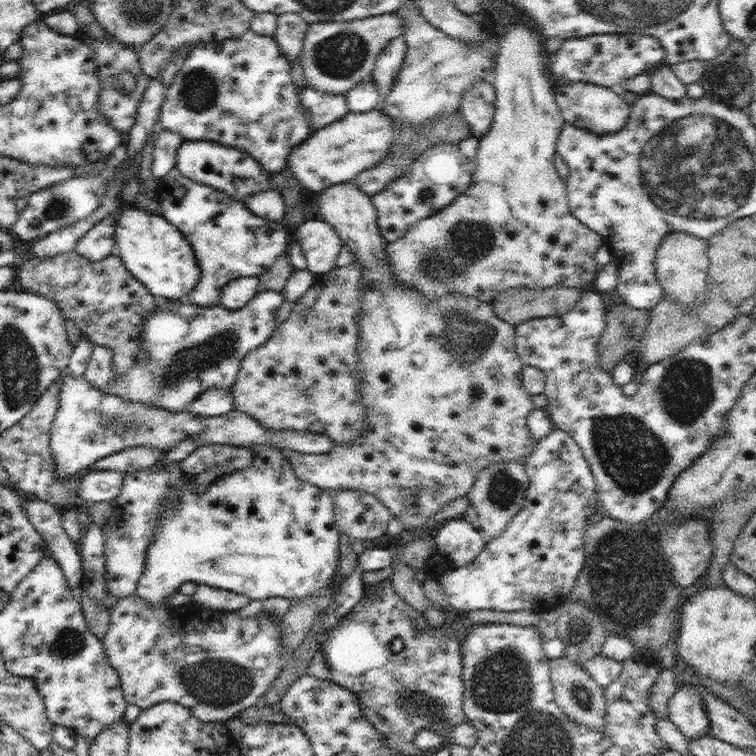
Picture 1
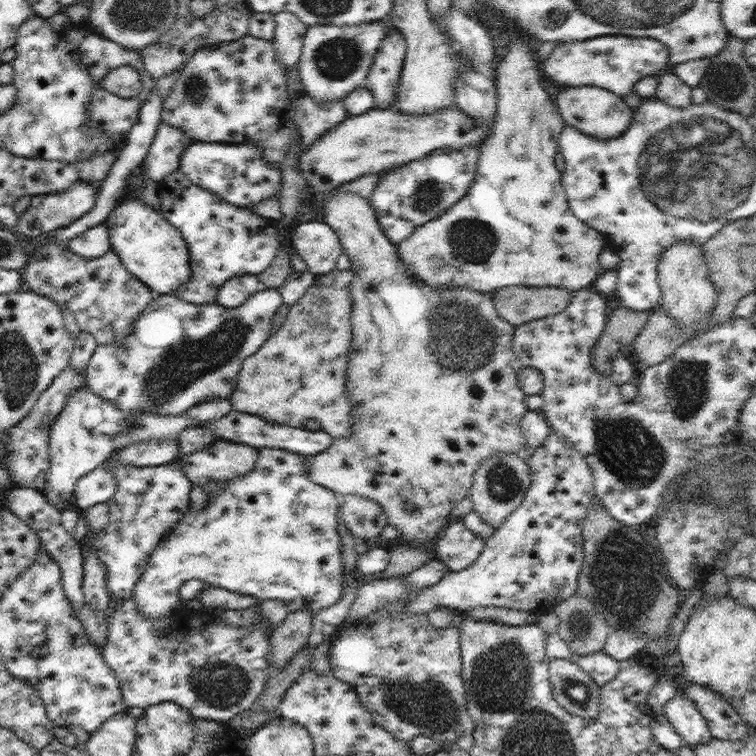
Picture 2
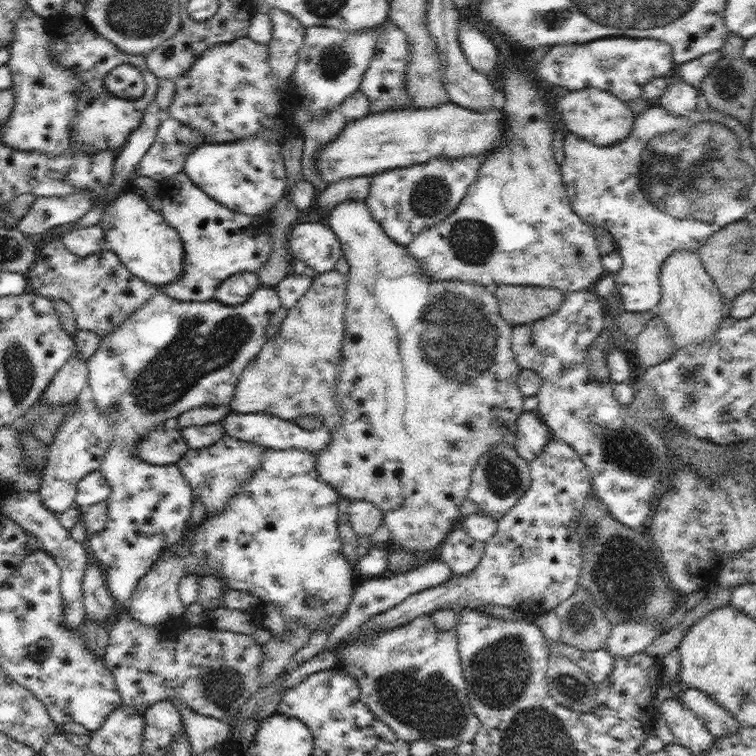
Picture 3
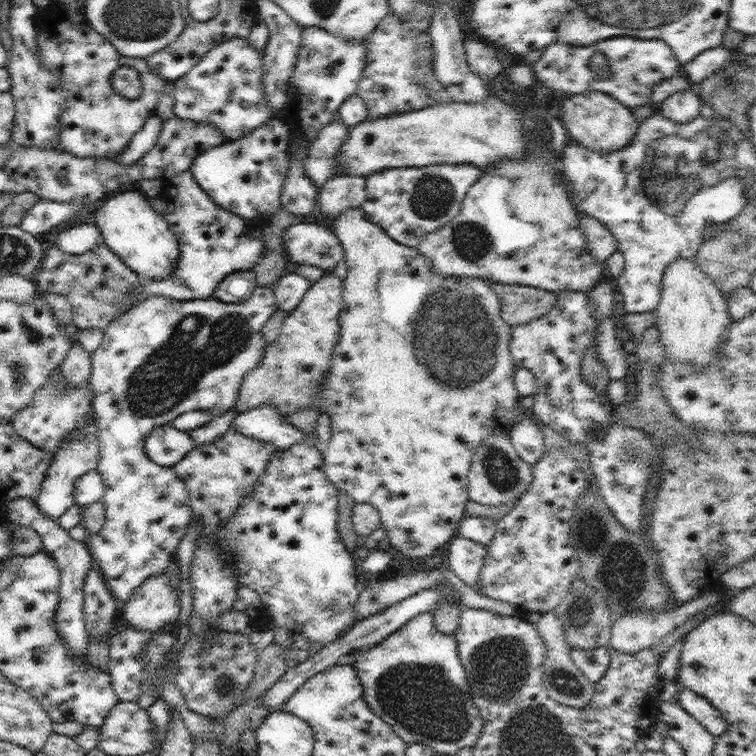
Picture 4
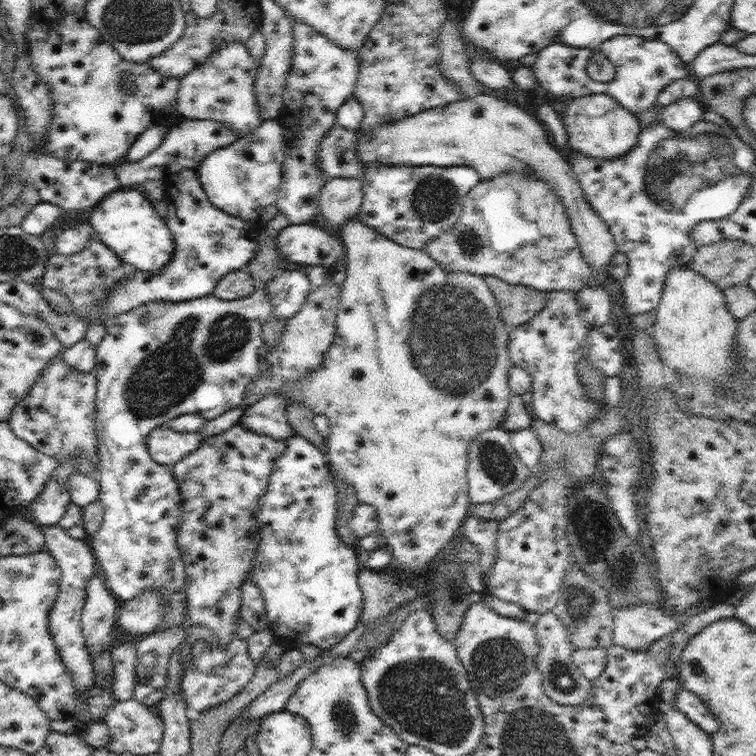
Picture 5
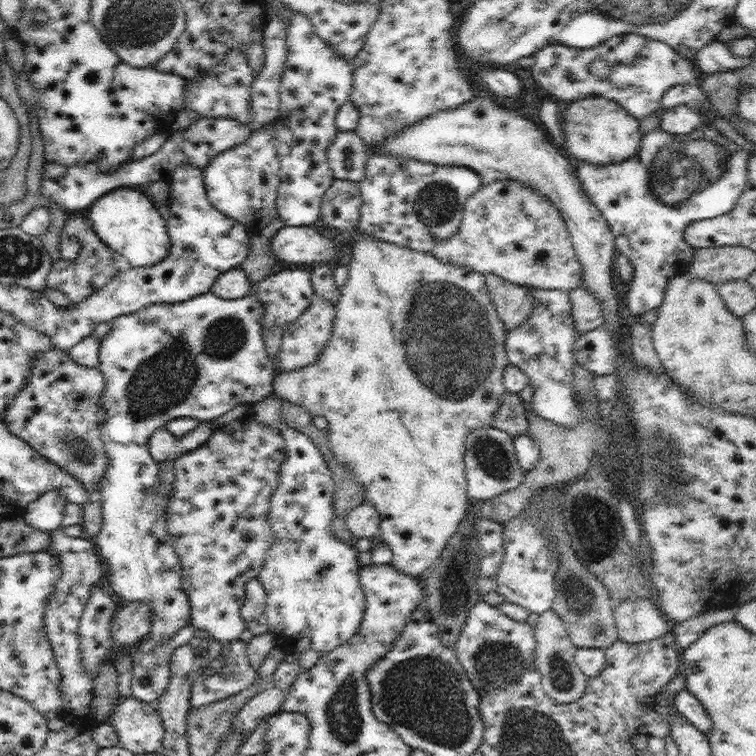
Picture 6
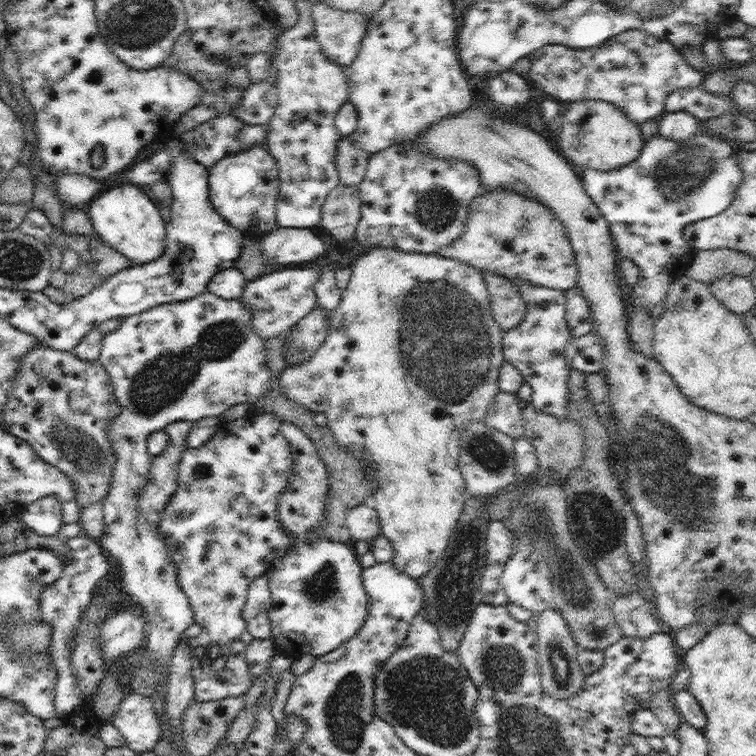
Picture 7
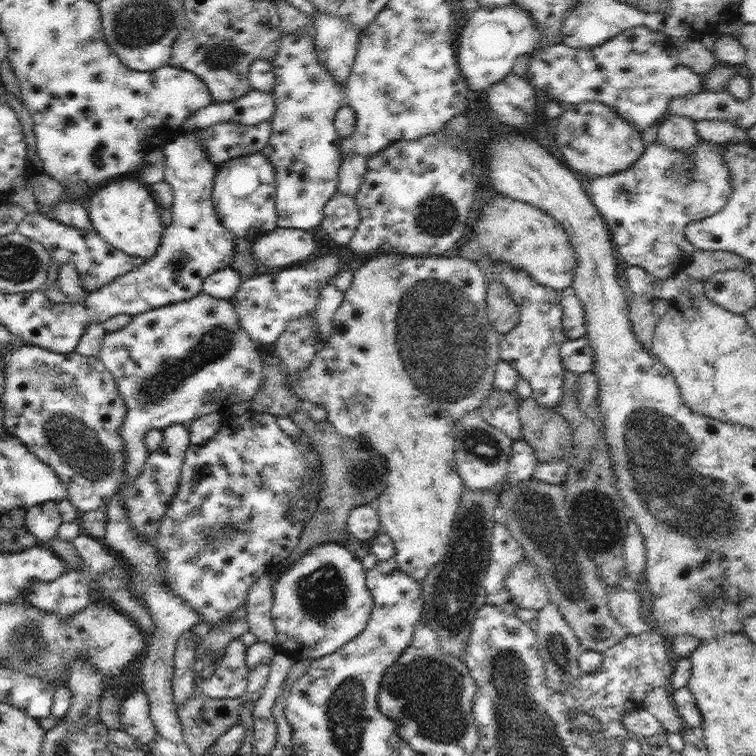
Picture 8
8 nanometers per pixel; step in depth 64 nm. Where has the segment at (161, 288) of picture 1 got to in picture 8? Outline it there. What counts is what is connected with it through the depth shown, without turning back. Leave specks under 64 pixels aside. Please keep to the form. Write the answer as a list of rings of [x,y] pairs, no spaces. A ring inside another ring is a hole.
[[[133,174],[119,175],[99,185],[88,196],[86,208],[91,226],[114,249],[128,256],[152,258],[160,246],[164,226],[160,221],[161,208],[156,204],[147,185]]]

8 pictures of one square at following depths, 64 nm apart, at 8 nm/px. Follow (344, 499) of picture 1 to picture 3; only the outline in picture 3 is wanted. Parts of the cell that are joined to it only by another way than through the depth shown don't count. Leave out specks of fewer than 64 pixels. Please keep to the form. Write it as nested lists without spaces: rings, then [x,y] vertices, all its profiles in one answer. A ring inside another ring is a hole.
[[[350,500],[348,520],[358,536],[371,537],[378,528],[384,525],[382,510],[372,502]]]

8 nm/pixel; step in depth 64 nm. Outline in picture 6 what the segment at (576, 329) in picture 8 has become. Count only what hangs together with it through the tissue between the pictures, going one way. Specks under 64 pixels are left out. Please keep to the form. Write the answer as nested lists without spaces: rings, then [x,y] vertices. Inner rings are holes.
[[[586,287],[570,290],[572,301],[572,317],[576,323],[578,333],[584,334],[604,324],[604,309],[602,303],[592,291]]]

